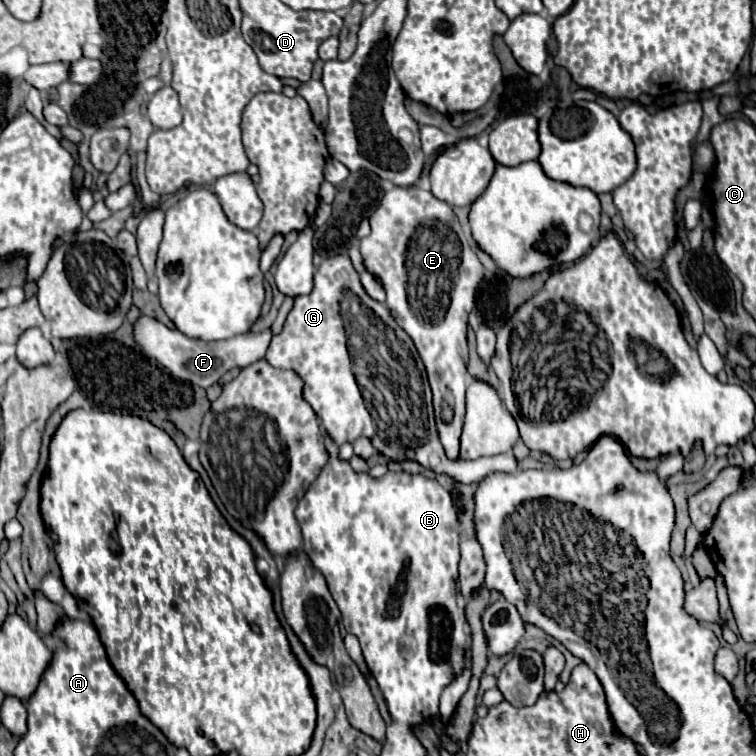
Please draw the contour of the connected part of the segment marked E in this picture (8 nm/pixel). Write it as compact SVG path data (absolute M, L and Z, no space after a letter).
M396 186L384 194L380 206L370 216L370 226L370 236L360 240L360 254L364 266L386 290L386 306L392 318L414 340L420 358L426 366L432 394L464 394L470 380L470 374L466 370L466 326L468 314L474 308L476 288L484 278L484 270L468 238L464 236L452 206L438 200L428 190Z

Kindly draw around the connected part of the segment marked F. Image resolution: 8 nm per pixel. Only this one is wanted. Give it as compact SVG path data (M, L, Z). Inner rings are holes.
M140 314L138 320L132 324L132 336L138 342L138 346L142 348L142 352L146 356L154 358L164 368L168 368L174 378L184 380L184 382L192 382L192 384L202 386L202 388L208 388L214 382L218 382L218 378L224 372L228 372L230 368L236 368L236 366L246 368L252 362L264 358L264 354L268 350L268 342L270 342L268 330L258 332L258 334L240 334L240 336L234 336L228 340L216 340L216 342L192 340L192 338L184 336L182 332L168 328L160 320L150 318L146 314Z

